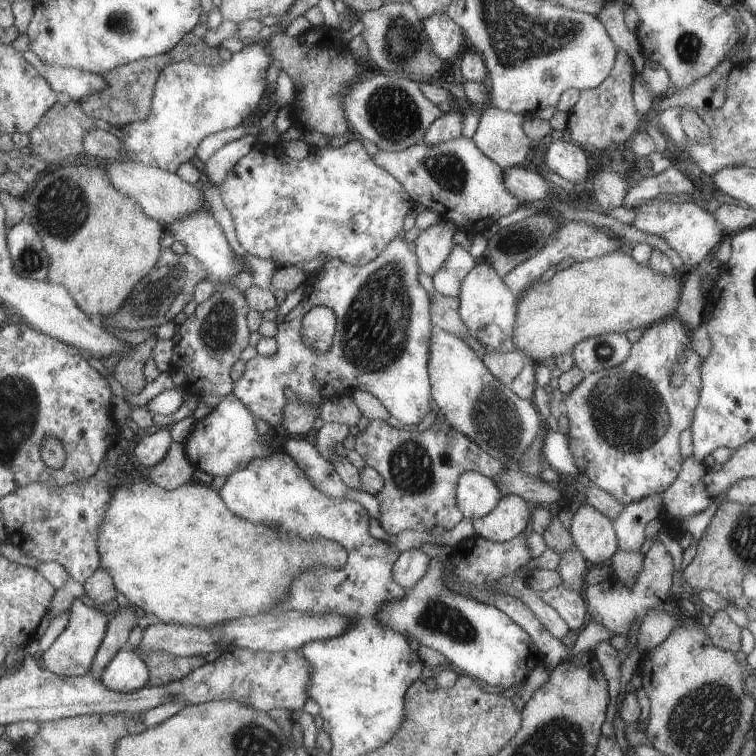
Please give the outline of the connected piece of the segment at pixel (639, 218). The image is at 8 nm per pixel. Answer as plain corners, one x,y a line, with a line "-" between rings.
654,200
635,208
634,214
636,214
636,216
634,216
633,226
636,227
636,230
663,238
672,250
676,250
683,267
688,270
694,268
694,266
698,266
700,262
704,264
704,260
707,260
706,256
708,256
708,254
720,244
720,240
722,240
723,229
720,228
720,223
710,216
710,211
703,210
698,204
693,202
684,202
683,200
680,203
658,202
658,200

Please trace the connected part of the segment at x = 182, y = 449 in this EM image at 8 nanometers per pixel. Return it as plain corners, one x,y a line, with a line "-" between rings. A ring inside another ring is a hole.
173,441
166,456
151,468
148,480
166,490
189,483
194,474
194,465
186,456
186,449
185,443

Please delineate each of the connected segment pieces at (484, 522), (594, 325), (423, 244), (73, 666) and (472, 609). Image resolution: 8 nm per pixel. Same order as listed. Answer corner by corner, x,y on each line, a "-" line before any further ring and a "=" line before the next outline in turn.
504,496
497,509
474,519
475,536
494,542
513,541
530,524
530,508
520,496
=
628,251
604,254
590,261
575,262
557,272
548,282
534,282
520,294
517,303
517,328
514,343
527,360
542,363
544,358
563,357
571,353
588,338
605,333
627,333
639,327
650,327
668,319
680,302
680,278
672,274
660,274
649,265
638,263
628,256
=
441,220
418,234
414,240
414,252
418,254
422,272
433,275
442,269
455,246
453,236
456,230
452,222
=
76,599
72,603
69,622
64,631
54,640
48,650
40,652
44,666
49,671
66,677
81,677
88,674
93,666
94,657
101,648
101,642
108,632
108,626
104,611
86,606
82,599
=
438,557
432,558
429,572
416,584
414,589
406,591
405,596
401,599
382,604
379,618
384,626
393,628
402,634
408,633
420,640
421,644
444,654
449,660
449,666
456,668
460,674
470,675
478,682
490,684
490,686
501,686
508,689
511,686
522,685
532,671
532,666
542,660
528,632
514,623
508,615
495,606
448,588
443,576
443,562

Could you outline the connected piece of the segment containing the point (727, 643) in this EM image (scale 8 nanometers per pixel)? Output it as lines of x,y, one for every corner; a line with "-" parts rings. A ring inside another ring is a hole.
727,610
711,613
712,622
704,628
714,646
721,650
732,650
734,653
743,653
741,648
741,630
728,616

